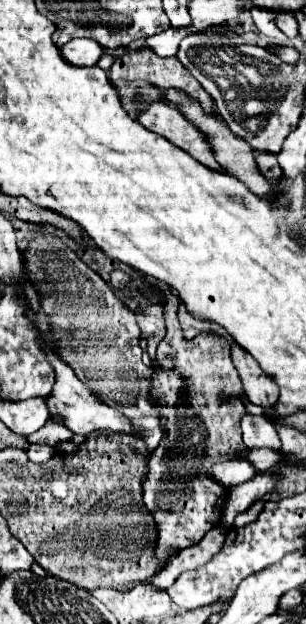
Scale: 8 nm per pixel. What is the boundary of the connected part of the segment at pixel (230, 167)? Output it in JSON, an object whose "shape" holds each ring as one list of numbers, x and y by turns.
{"shape":[[167,90,165,98,167,98,167,102,175,104,187,120,191,120,195,126,199,126,199,130,203,130,203,134,205,134,205,136,209,138,209,142,213,144,215,158,219,160,219,164,223,166,223,170,225,170,227,174,239,178,251,192,255,192,255,194,261,196,261,198,271,198,271,196,273,196,273,192,279,188,279,182,267,182,267,180,259,174,257,164,255,164,257,152,253,152,253,150,247,146,247,142,243,142,241,138,237,138,237,136,225,126,223,120,219,120,215,114,203,114,201,104,195,102,195,100,191,100,191,98,189,98,185,92,181,92,181,90]]}

